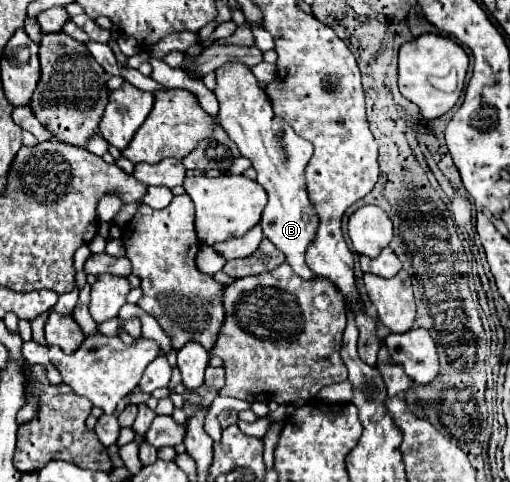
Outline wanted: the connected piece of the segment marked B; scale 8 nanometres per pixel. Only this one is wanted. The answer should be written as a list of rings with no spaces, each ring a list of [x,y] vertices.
[[[224,63],[216,69],[214,95],[220,103],[220,125],[238,145],[242,157],[252,161],[258,183],[268,193],[268,203],[260,221],[264,235],[286,255],[286,261],[296,275],[302,279],[316,279],[316,273],[304,261],[306,249],[318,229],[318,215],[308,199],[304,179],[304,167],[312,157],[312,143],[300,139],[284,119],[274,115],[266,93],[258,87],[252,71],[242,63]]]

